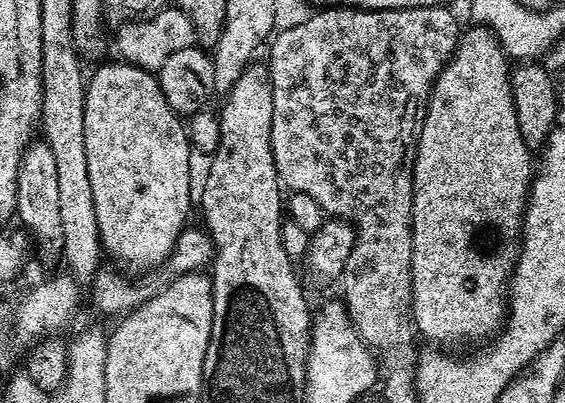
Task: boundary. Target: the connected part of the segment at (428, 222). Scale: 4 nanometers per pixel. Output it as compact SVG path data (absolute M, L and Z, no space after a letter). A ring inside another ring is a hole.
M471 29L459 37L453 56L434 81L414 161L412 322L417 333L419 330L434 342L450 342L453 338L489 339L490 331L503 323L504 281L508 274L502 271L506 250L498 246L498 241L506 242L519 231L532 181L532 150L522 138L517 122L508 55L490 30Z

